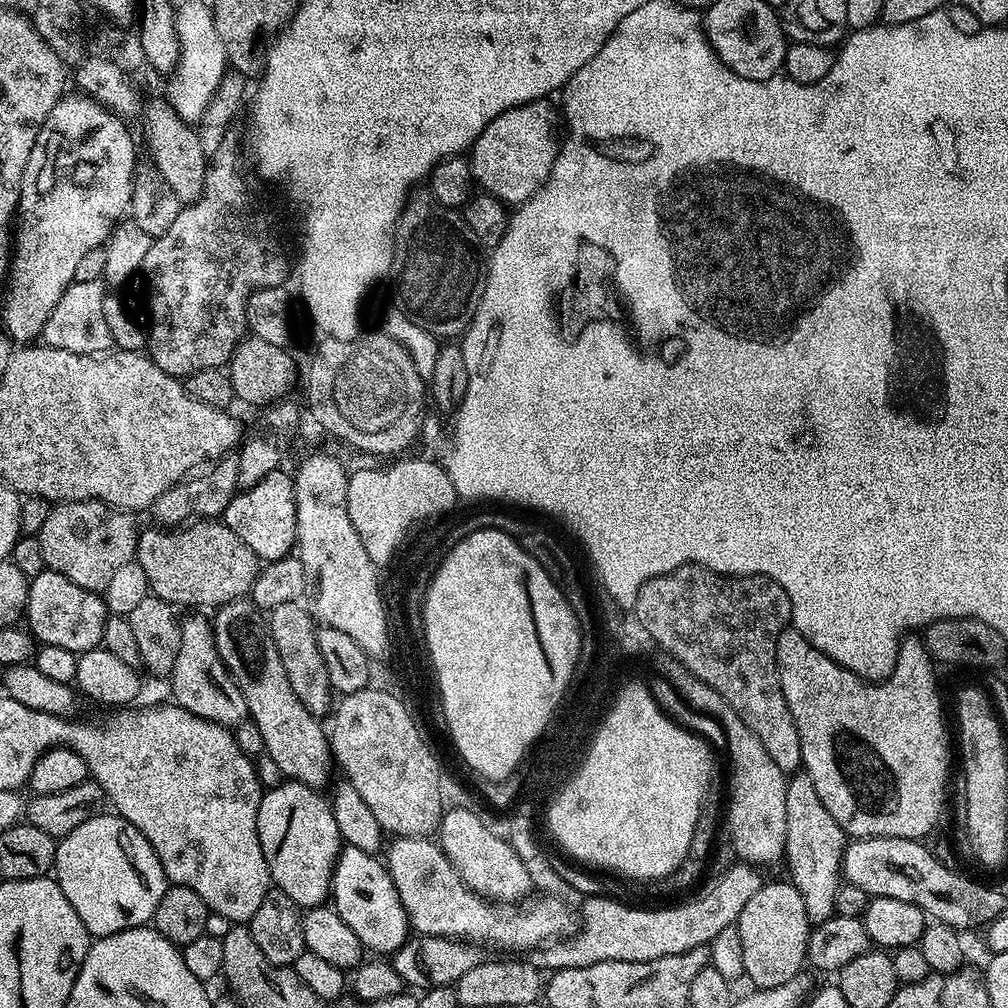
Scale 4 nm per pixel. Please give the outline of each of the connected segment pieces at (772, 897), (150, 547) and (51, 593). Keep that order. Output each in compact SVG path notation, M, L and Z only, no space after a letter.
M764 882L743 906L734 925L741 936L744 976L752 979L757 989L782 986L782 982L790 982L801 975L800 967L805 967L808 954L810 921L802 894L798 894L792 883Z
M197 518L183 526L151 527L137 535L134 557L146 570L151 595L173 606L185 604L188 610L215 610L251 593L262 564L230 526L216 518Z
M51 570L31 577L26 628L41 645L63 646L77 654L99 648L104 642L104 624L109 615L101 593L82 590L82 586L74 586L70 578Z

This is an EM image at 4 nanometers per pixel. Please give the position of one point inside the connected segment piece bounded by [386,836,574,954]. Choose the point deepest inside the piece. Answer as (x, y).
(438, 903)

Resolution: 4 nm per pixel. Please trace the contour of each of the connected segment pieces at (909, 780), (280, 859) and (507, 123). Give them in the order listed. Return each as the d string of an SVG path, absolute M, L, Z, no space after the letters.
M786 630L776 643L776 669L782 686L782 694L786 698L786 706L794 718L794 726L798 730L798 738L802 746L800 759L803 771L814 782L814 790L818 790L818 798L822 798L822 806L830 810L830 818L838 822L838 826L849 837L893 836L894 838L919 841L937 827L940 811L944 808L944 795L948 792L948 728L944 725L944 708L940 705L940 692L936 689L936 672L934 661L924 647L923 639L916 634L908 634L900 641L900 649L896 652L896 665L889 676L879 682L869 682L854 674L849 668L843 668L838 662L831 660L822 650L815 648L801 632Z
M296 780L280 782L277 788L263 793L258 806L258 842L262 846L262 854L268 860L268 869L272 875L272 883L279 891L285 892L296 907L301 910L321 907L329 899L332 890L332 871L336 868L336 859L340 856L342 841L338 822L334 822L332 805L324 800L317 789L299 784Z
M547 99L531 100L528 104L523 104L517 108L506 110L498 114L478 134L478 138L472 144L470 149L470 167L475 183L480 184L485 193L496 197L497 200L503 200L505 205L519 206L524 201L530 199L536 191L543 186L550 170L556 161L556 155L560 153L561 141L556 140L556 124L558 128L558 112L548 105Z

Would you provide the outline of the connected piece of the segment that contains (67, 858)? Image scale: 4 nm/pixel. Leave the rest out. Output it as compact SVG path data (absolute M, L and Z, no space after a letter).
M101 814L90 818L82 822L82 826L70 830L70 834L59 837L54 879L62 894L66 894L66 902L74 906L74 914L82 918L82 926L86 926L88 935L93 938L145 927L158 910L162 894L170 886L169 878L162 870L162 862L158 854L154 854L150 842L146 842L146 838L133 824L115 814Z

